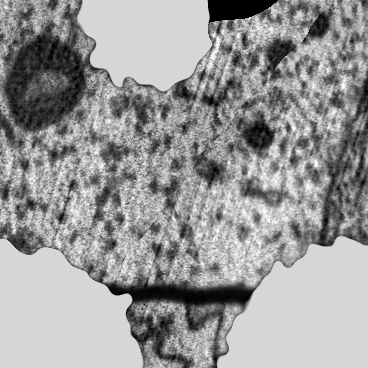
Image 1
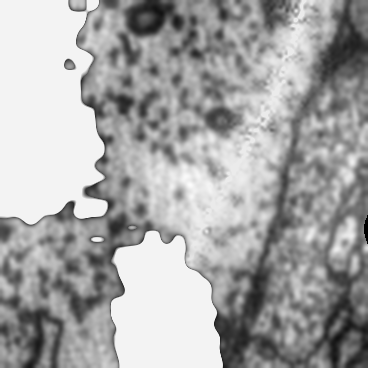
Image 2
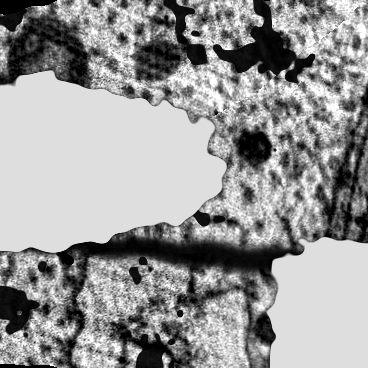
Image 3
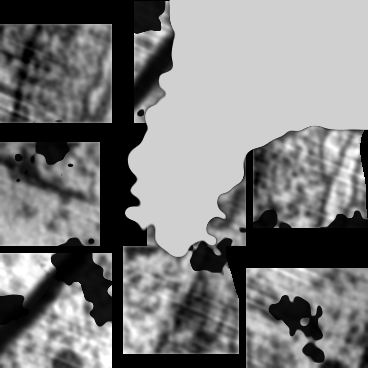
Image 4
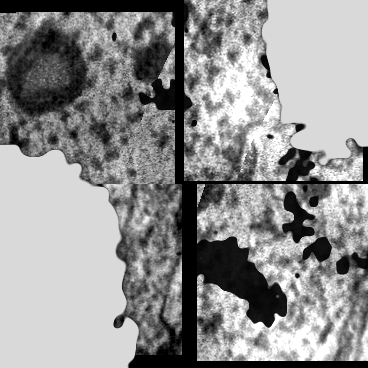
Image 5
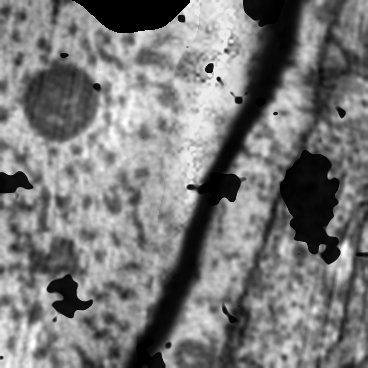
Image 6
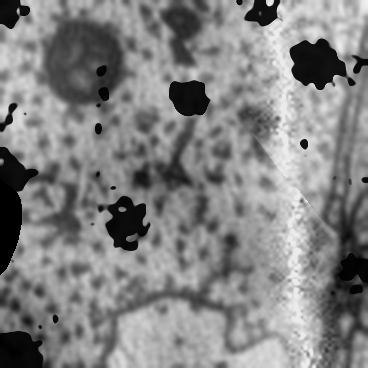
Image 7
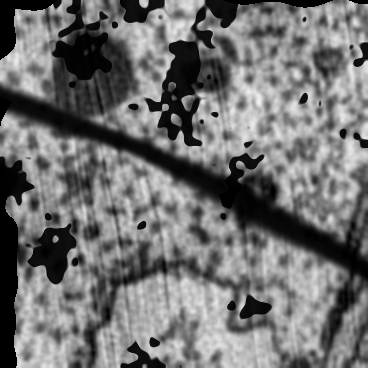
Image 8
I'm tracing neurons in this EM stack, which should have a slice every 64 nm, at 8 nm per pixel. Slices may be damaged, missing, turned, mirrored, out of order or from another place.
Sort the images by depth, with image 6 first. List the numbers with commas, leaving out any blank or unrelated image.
6, 2, 4, 1, 5, 3, 7, 8

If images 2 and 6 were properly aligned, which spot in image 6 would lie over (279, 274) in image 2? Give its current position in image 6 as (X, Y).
(264, 304)

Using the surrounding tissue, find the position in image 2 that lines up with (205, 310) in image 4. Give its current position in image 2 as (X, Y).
(350, 60)

